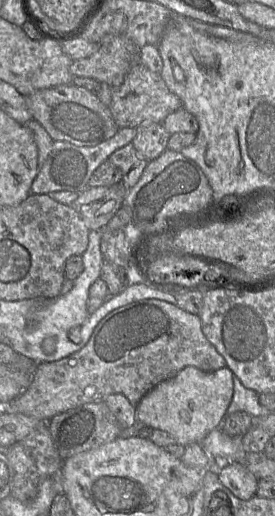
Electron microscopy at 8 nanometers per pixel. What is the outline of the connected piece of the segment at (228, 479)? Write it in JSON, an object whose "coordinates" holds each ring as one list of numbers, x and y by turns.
{"coordinates":[[229,463,219,471,218,479,234,496,249,500,256,495,258,479,241,463]]}

